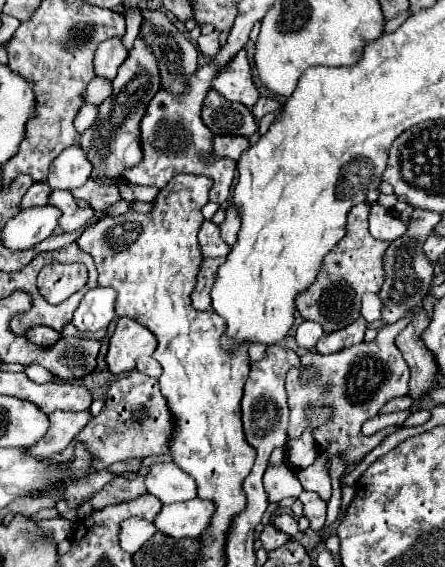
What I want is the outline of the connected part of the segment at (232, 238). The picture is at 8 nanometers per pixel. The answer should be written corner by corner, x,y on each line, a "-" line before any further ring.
231,205
227,209
227,219
221,223
221,237
223,241
229,245
229,251
233,249
233,243
237,241
237,231
239,231
239,213
237,209

